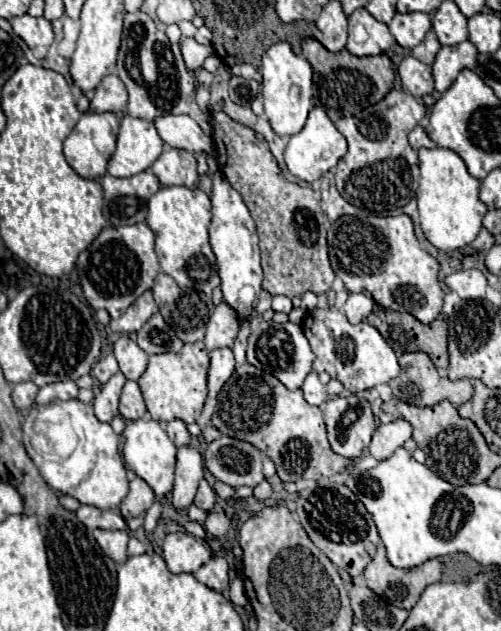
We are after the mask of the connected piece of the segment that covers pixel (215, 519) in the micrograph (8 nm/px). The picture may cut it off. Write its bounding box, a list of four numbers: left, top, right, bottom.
[204,512,230,538]

